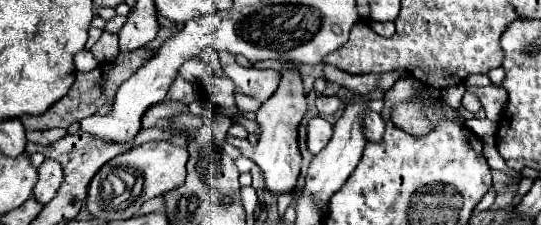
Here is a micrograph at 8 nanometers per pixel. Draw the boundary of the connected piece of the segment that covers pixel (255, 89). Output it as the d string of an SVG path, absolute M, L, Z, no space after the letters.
M231 53L231 79L235 83L235 91L259 101L267 101L279 87L281 75L275 69L245 69L235 61L235 55Z

